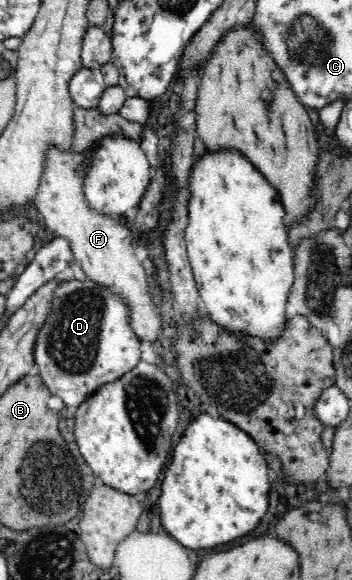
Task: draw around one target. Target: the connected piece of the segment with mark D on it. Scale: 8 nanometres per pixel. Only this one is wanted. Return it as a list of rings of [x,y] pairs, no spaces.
[[[63,274],[56,278],[59,278],[58,284],[52,291],[45,317],[37,328],[33,357],[39,374],[52,395],[58,395],[63,399],[64,405],[75,409],[95,388],[123,376],[126,371],[140,363],[141,339],[133,333],[129,324],[131,306],[115,290],[107,285],[97,284],[89,277],[77,280],[71,275]]]

